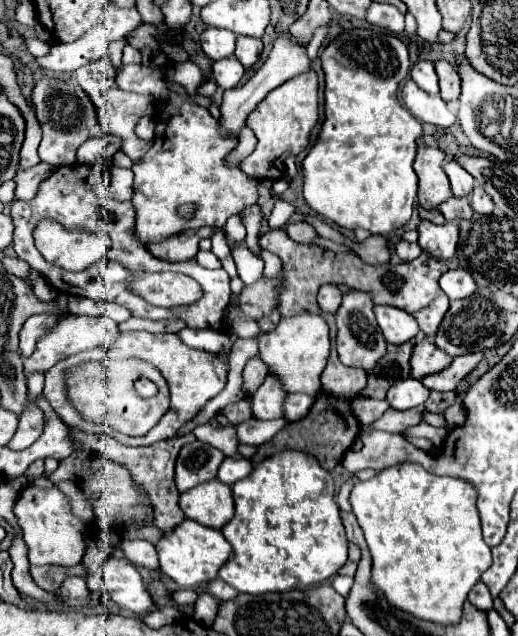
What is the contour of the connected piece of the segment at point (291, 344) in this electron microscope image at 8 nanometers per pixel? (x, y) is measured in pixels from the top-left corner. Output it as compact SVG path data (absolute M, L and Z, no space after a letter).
M300 314L292 318L282 318L280 324L270 332L260 332L258 324L245 317L238 318L232 328L240 338L254 338L258 342L258 358L268 366L268 374L278 378L286 392L304 392L316 396L322 388L320 374L330 356L330 336L328 324L322 316Z

